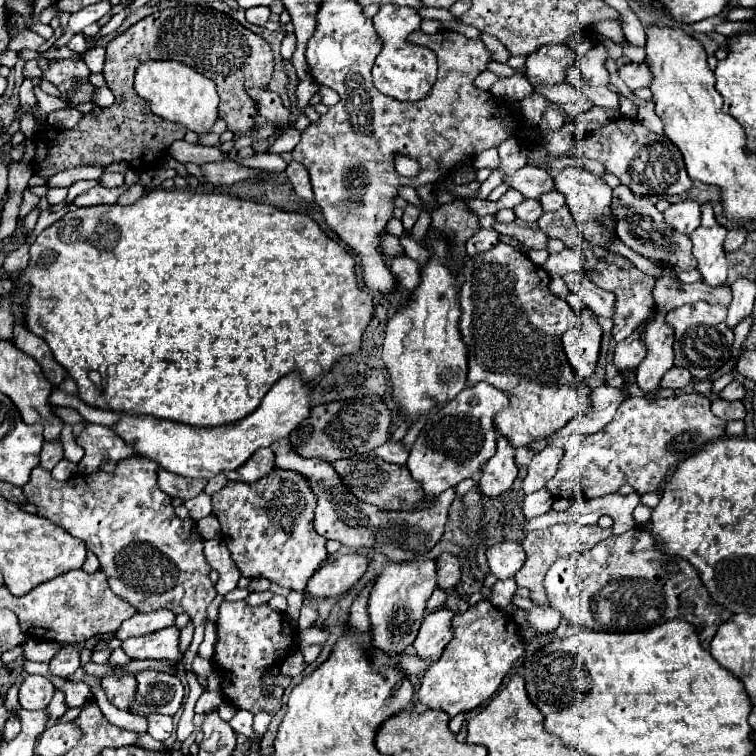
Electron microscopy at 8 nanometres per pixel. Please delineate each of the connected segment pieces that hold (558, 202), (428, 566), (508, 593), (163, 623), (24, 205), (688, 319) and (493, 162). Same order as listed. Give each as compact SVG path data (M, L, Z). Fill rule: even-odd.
M552 190L552 192L546 192L546 194L542 194L540 198L538 198L538 202L540 202L540 206L548 212L548 210L558 210L558 208L562 208L562 206L566 206L566 200L564 200L564 196L558 192L558 190Z
M422 560L414 564L390 564L378 576L376 584L370 590L368 598L368 618L370 618L370 634L372 646L382 652L402 654L408 650L418 634L426 612L426 600L436 588L436 568L434 560Z
M506 578L506 580L498 580L494 586L492 586L492 598L490 602L498 608L506 608L506 606L512 606L512 596L516 592L516 582L514 578Z
M156 610L156 612L148 612L148 614L134 614L128 620L122 622L122 626L116 632L116 638L126 640L132 636L144 636L144 634L152 634L156 630L168 628L172 626L176 620L176 614L170 610Z
M26 188L23 194L23 201L20 206L18 219L22 220L28 215L28 213L38 205L39 200L39 197L30 192L29 188Z
M686 304L668 312L668 322L674 326L674 366L686 368L692 378L704 380L718 372L732 358L734 332L726 328L726 308L710 304Z
M490 148L490 150L484 150L482 154L478 154L474 158L474 168L480 170L480 168L490 168L490 170L498 170L500 166L500 158L498 158L498 150L496 148Z

